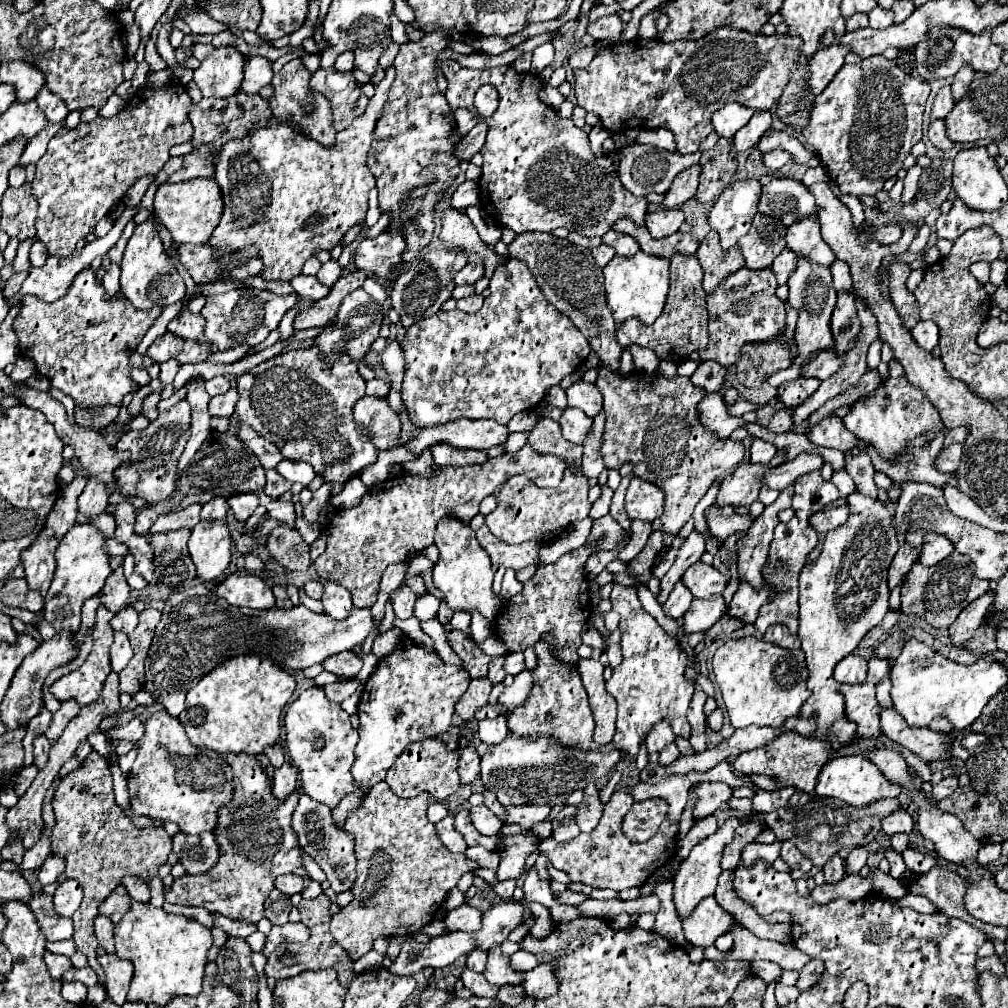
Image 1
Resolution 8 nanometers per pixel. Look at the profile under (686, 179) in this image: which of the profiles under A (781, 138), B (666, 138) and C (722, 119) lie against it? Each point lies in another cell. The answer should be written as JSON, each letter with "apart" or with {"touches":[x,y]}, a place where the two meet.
{"A":"apart","B":"apart","C":"apart"}

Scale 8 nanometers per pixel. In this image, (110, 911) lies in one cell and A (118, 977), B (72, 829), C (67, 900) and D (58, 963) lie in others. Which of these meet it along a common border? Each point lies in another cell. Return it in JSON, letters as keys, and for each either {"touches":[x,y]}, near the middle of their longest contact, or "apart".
{"A":"apart","B":{"touches":[105,897]},"C":"apart","D":"apart"}

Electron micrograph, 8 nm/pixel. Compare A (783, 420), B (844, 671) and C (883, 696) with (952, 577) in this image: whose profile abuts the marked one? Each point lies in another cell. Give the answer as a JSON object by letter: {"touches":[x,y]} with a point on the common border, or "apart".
{"A":"apart","B":"apart","C":"apart"}

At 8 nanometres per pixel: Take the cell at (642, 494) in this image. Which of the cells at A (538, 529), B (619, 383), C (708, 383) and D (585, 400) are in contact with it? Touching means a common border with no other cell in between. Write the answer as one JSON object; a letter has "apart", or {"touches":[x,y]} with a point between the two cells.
{"A":"apart","B":{"touches":[659,488]},"C":"apart","D":"apart"}

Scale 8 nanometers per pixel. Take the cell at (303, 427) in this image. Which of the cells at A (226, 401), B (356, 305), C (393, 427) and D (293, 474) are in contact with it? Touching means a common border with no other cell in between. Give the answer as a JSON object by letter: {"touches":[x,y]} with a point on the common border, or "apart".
{"A":{"touches":[236,402]},"B":{"touches":[336,360]},"C":{"touches":[360,427]},"D":{"touches":[302,461]}}

